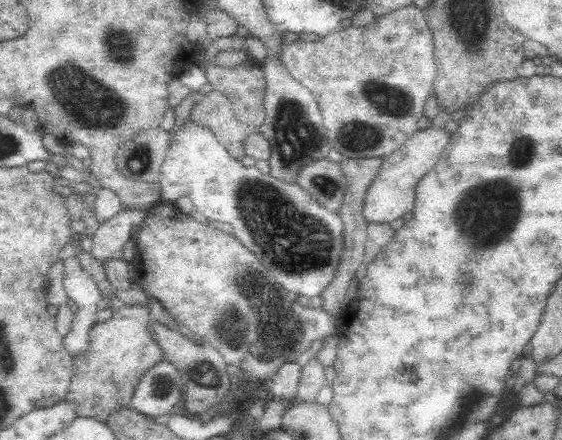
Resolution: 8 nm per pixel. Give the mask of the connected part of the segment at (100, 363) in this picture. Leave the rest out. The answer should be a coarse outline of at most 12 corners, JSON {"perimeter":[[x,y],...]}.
{"perimeter":[[121,305],[71,353],[65,405],[104,423],[162,357],[149,308]]}

